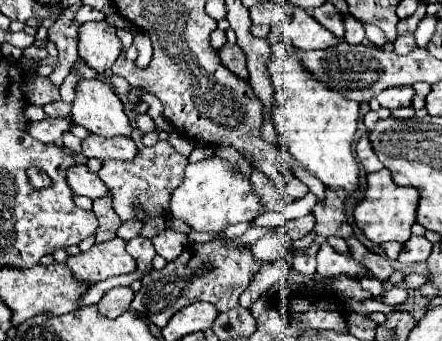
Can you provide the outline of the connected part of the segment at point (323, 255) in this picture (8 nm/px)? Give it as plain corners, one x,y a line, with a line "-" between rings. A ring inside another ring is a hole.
328,242
321,245
316,255
316,261
318,274
326,279
341,274
361,278
365,272
364,265
351,256
348,257
337,253

